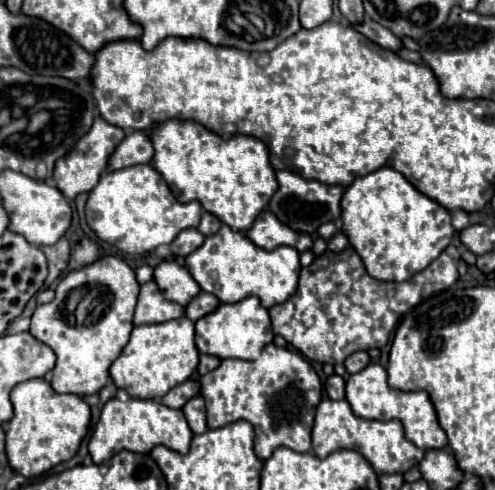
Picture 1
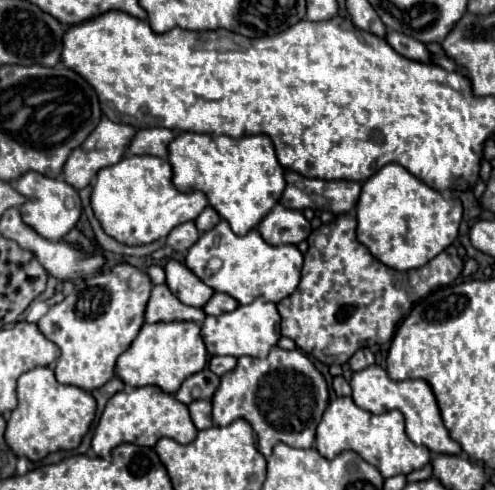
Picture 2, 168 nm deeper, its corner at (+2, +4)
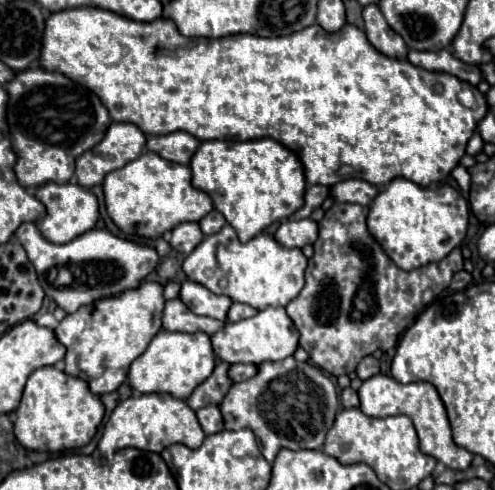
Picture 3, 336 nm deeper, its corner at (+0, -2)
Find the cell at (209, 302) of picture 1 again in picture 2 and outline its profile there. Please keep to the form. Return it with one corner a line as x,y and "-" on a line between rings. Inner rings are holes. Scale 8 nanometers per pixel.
214,293
208,303
202,307
206,315
220,315
220,313
226,313
226,311
234,311
238,307
238,301
226,293

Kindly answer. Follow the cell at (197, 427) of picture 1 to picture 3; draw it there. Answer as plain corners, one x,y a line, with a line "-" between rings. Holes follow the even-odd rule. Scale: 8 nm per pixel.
208,405
208,407
202,407
200,411
196,411
198,415
198,421
204,429
206,435
212,435
212,433
218,433
224,429
224,423
222,423
222,413
218,409
218,405

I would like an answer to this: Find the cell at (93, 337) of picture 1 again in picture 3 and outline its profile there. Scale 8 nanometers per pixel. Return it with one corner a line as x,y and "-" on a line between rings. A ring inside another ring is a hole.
144,281
138,289
126,291
120,297
100,299
88,307
80,307
76,313
66,315
56,331
58,341
66,351
66,373
88,381
90,391
96,395
116,391
128,375
130,363
140,357
156,333
162,329
164,313
164,287
154,281

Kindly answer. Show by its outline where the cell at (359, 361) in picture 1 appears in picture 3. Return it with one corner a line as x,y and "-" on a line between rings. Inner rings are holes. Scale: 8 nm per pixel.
372,355
364,357
364,359
360,361
360,365
358,365
356,373
358,373
358,377
360,377
362,381
366,381
366,379
370,379
370,377
378,375
378,373
380,373
380,365
378,365
378,359
376,359
376,357
372,357

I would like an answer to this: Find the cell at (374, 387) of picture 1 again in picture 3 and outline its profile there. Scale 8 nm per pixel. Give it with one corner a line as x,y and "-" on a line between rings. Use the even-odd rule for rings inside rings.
374,375
368,381
362,383
360,391
360,409
370,415
370,417
388,417
388,415
408,415
414,421
418,439
420,439
420,451
426,455
432,455
434,459
442,461
446,467
450,469
468,469
474,455
462,447
458,447
452,441
450,435
450,423
448,423
448,415
446,415
446,407
436,391
436,387
432,387
432,383
426,381
418,381
418,383
398,383
392,377
386,375

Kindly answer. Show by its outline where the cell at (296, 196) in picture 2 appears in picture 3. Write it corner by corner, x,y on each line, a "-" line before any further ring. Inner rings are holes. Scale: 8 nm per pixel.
352,177
352,179
344,179
338,181
332,187
332,197
338,203
360,203
360,205
370,205
374,201
374,197
378,195
378,187
374,187
372,183

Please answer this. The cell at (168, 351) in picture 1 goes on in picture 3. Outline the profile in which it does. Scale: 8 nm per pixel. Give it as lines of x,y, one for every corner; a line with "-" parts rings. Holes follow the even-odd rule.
160,331
148,349
130,365
128,381
130,387
148,393
148,391
164,391
178,399
188,399
190,393
210,377
214,371
216,357
212,351
210,337
206,333
172,333
172,331

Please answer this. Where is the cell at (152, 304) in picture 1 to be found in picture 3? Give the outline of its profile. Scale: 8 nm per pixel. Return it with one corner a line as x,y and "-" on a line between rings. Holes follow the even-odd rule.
180,299
166,301
166,309
164,309
164,317
162,317
162,327
166,331
178,331
178,333
198,333
198,331
202,331
202,333
212,337
224,325
226,325
224,321
194,315
192,311
188,311
188,307
184,307
184,303

